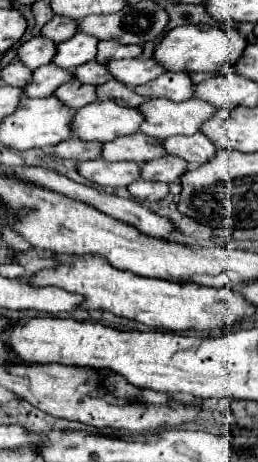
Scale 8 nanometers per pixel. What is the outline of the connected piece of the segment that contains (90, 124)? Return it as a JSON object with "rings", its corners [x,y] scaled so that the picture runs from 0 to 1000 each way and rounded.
{"rings":[[[368,221],[291,238],[275,294],[337,307],[422,307],[461,294],[523,290],[547,260],[523,234],[500,238],[446,221]]]}

